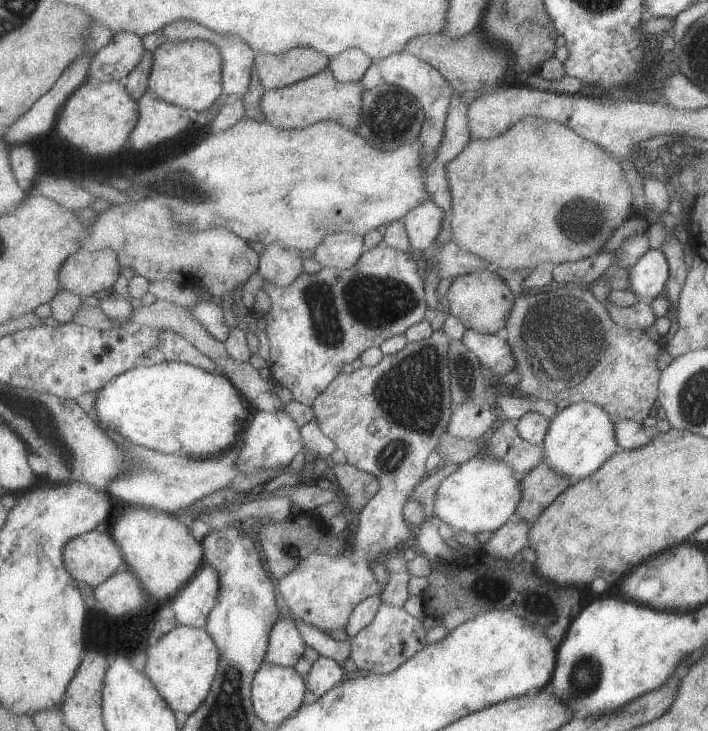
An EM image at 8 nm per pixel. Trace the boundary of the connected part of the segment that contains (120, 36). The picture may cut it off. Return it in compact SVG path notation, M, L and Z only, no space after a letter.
M119 32L93 60L90 81L122 81L144 60L145 38L136 33Z

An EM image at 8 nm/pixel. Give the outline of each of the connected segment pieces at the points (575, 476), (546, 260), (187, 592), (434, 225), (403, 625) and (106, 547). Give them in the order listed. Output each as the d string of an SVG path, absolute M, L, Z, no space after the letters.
M588 401L571 403L557 412L547 430L543 446L543 460L555 473L571 478L573 482L596 472L613 454L624 450L616 440L615 422L602 406Z
M522 117L512 128L504 131L504 134L490 139L470 139L464 150L461 150L448 164L446 164L446 176L449 182L453 213L451 218L451 238L454 239L462 250L478 255L489 262L491 270L508 268L512 270L528 270L538 266L553 267L558 263L574 262L588 258L593 254L599 254L611 238L614 232L637 211L633 204L632 192L627 175L621 171L620 161L612 154L604 152L594 142L586 140L577 132L574 132L565 124L558 121L543 119L540 117Z
M210 564L202 567L192 582L172 602L182 625L207 628L210 615L219 603L222 590L220 571Z
M432 200L421 202L404 216L405 229L410 239L412 250L422 253L432 248L442 228L445 211Z
M384 602L373 624L352 640L352 659L365 674L388 674L425 647L426 631L426 625L419 618L412 616L403 606Z
M93 530L77 536L65 548L69 571L81 582L99 587L127 567L125 551L111 532Z

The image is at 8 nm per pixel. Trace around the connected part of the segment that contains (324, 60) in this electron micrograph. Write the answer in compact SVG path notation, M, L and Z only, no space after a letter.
M298 47L282 54L259 53L258 72L268 89L287 87L331 68L331 56L314 47Z

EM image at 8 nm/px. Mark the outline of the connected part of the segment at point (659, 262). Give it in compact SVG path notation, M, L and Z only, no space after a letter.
M650 249L636 264L628 269L631 288L640 300L652 301L658 295L665 294L669 273L669 264L662 249Z

